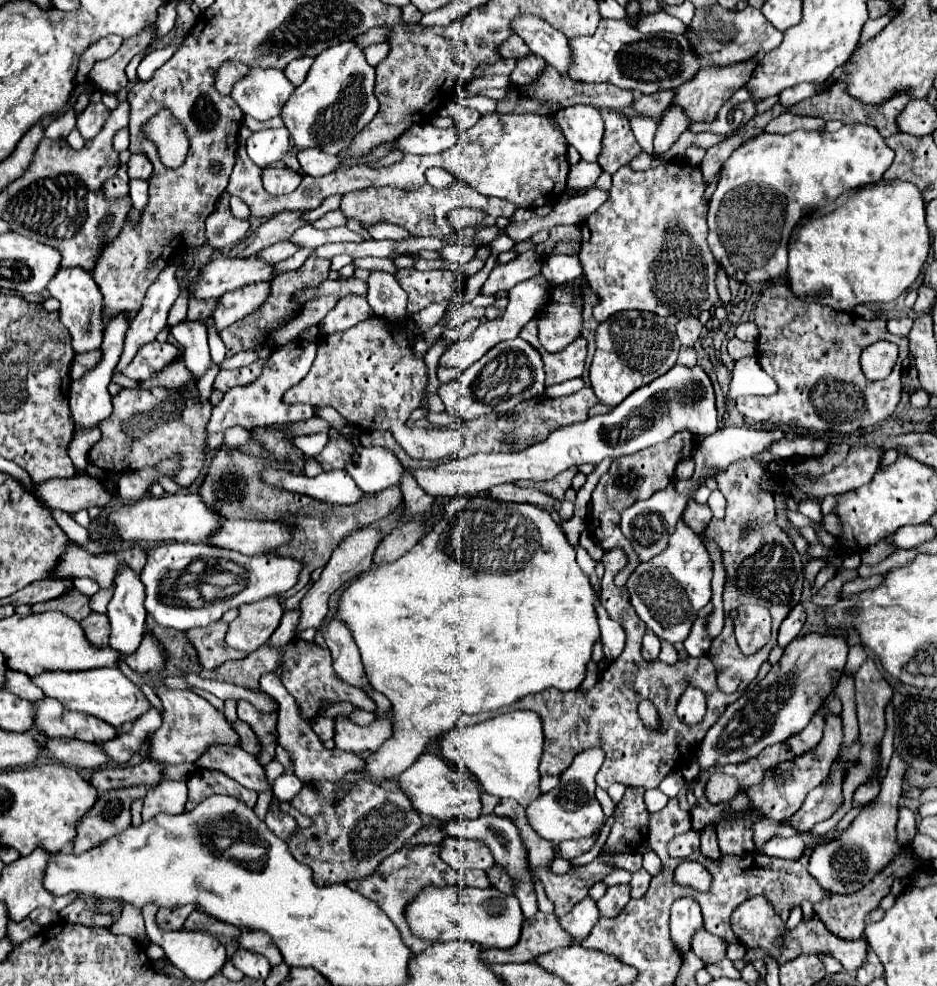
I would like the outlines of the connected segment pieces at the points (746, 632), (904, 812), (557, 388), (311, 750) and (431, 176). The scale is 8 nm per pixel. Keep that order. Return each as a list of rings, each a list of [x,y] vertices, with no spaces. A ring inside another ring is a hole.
[[[742,605],[734,617],[736,639],[742,653],[756,653],[770,641],[770,613],[766,607]]]
[[[907,807],[899,808],[897,822],[897,838],[901,846],[911,844],[914,836],[917,833],[915,813]]]
[[[576,377],[576,379],[570,379],[570,381],[566,381],[566,383],[552,385],[552,387],[548,387],[544,393],[550,395],[550,397],[558,397],[558,395],[572,395],[572,393],[580,391],[582,387],[584,387],[582,377]]]
[[[266,673],[260,681],[260,689],[274,697],[280,705],[278,713],[278,743],[290,753],[294,763],[294,773],[300,781],[312,783],[312,781],[340,781],[346,773],[358,773],[362,769],[362,757],[356,753],[346,753],[342,749],[326,749],[318,735],[312,731],[310,721],[302,721],[302,713],[298,713],[298,703],[290,693],[286,693],[286,687],[282,685],[282,677],[278,673]]]
[[[438,167],[428,169],[426,171],[426,179],[428,179],[428,183],[432,183],[432,187],[438,187],[438,189],[446,187],[446,185],[450,185],[450,181],[454,181],[454,177],[448,171],[438,169]]]

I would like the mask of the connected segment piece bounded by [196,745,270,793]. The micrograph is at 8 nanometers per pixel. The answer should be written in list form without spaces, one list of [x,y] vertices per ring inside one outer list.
[[[214,745],[214,749],[210,749],[210,753],[202,755],[196,761],[196,767],[218,769],[218,771],[226,773],[228,777],[232,777],[234,781],[238,781],[240,785],[244,785],[256,793],[270,787],[262,765],[258,765],[256,757],[252,753],[246,753],[240,747],[230,749],[230,745],[220,745],[220,747]]]

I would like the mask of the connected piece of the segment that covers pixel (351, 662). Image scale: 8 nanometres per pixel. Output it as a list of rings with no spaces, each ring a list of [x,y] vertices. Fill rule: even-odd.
[[[330,617],[330,621],[322,627],[322,637],[332,653],[336,673],[346,683],[358,689],[364,689],[368,679],[360,661],[358,647],[354,645],[354,639],[350,637],[350,629],[346,629],[346,625],[342,625],[342,621],[338,621],[336,617]]]

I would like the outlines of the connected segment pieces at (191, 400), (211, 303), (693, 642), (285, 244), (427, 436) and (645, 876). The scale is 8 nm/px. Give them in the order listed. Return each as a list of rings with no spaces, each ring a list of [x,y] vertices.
[[[182,359],[172,363],[170,367],[166,367],[162,373],[142,381],[138,389],[122,389],[116,397],[112,397],[112,405],[114,405],[112,415],[102,421],[102,439],[88,453],[90,461],[96,467],[104,469],[106,473],[126,473],[130,469],[134,471],[134,469],[152,467],[152,465],[160,463],[162,459],[172,457],[174,453],[180,453],[182,469],[178,471],[174,481],[182,487],[190,487],[196,481],[196,477],[202,473],[204,461],[206,461],[206,437],[208,437],[206,425],[210,421],[210,413],[212,413],[214,405],[198,403],[196,383],[190,379],[190,373]]]
[[[194,299],[188,303],[188,319],[200,319],[204,321],[206,317],[212,315],[212,311],[218,307],[220,299]]]
[[[706,605],[702,611],[700,611],[700,617],[696,621],[696,625],[692,627],[690,631],[690,637],[684,641],[684,649],[688,651],[690,657],[700,657],[700,655],[706,655],[708,649],[710,649],[710,635],[706,633],[704,629],[704,619],[706,615],[712,611],[712,605]]]
[[[280,241],[280,243],[264,249],[260,253],[260,257],[264,257],[266,261],[276,263],[276,261],[284,261],[284,259],[292,257],[296,251],[298,251],[298,245],[292,245],[292,241]]]
[[[372,317],[368,321],[362,321],[354,325],[352,329],[346,329],[346,333],[334,333],[326,337],[316,351],[316,359],[312,363],[310,373],[294,385],[294,389],[288,389],[282,397],[284,403],[296,405],[296,403],[308,403],[314,409],[320,407],[334,407],[346,421],[362,427],[364,431],[376,431],[384,429],[394,435],[394,439],[402,445],[402,449],[414,457],[414,459],[444,459],[450,455],[456,455],[462,447],[462,433],[458,429],[410,429],[406,427],[408,415],[418,407],[418,401],[422,397],[422,391],[426,387],[426,365],[422,359],[412,359],[412,349],[400,349],[394,345],[392,327],[388,321]]]
[[[640,869],[638,873],[632,875],[632,897],[642,897],[646,891],[648,891],[648,885],[652,881],[652,875],[646,871],[646,869]]]

